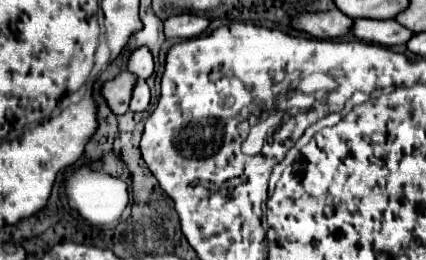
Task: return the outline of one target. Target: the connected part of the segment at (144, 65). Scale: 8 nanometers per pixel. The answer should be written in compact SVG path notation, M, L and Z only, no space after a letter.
M138 47L136 51L132 51L126 69L140 79L148 79L154 71L154 61L152 61L150 51L146 47Z

